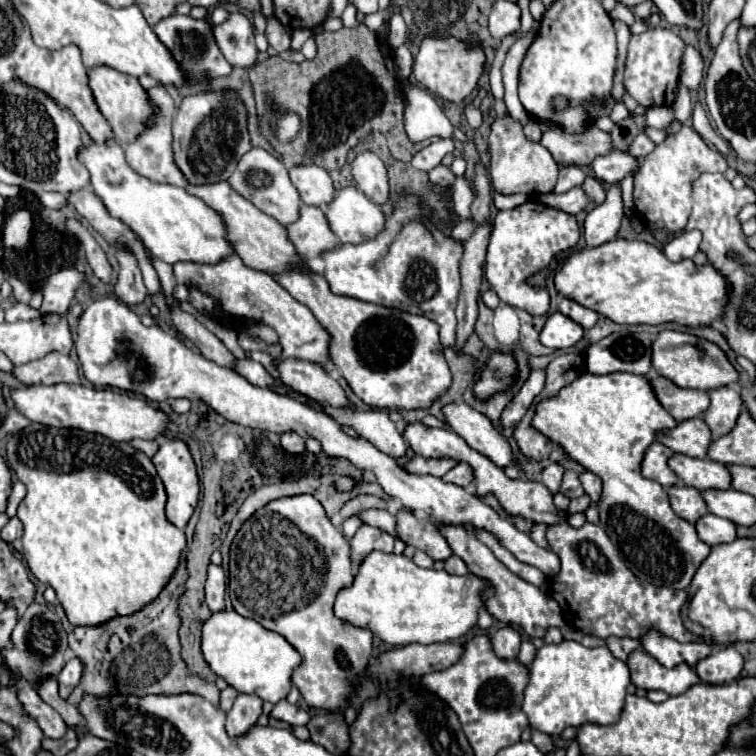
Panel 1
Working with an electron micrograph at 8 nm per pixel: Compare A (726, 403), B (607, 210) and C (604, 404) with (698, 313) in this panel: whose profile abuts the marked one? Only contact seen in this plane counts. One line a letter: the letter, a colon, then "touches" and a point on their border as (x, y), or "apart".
A: apart
B: touches (602, 243)
C: apart

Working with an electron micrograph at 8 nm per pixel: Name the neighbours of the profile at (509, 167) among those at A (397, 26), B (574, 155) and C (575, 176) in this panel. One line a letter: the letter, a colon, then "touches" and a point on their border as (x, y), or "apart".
A: apart
B: touches (550, 153)
C: touches (556, 179)

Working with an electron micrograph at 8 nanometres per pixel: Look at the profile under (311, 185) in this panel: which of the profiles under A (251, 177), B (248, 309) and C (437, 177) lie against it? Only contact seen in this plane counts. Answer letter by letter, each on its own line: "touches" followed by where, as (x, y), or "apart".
A: touches (293, 185)
B: apart
C: apart

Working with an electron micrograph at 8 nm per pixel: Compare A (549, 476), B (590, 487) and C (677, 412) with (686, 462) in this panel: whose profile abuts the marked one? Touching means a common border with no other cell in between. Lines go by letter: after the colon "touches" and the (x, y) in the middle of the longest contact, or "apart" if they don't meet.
A: apart
B: apart
C: apart

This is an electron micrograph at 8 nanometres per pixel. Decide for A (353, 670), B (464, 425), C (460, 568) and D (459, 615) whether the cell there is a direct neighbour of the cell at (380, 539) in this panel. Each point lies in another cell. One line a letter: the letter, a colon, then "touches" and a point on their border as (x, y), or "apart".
A: touches (350, 557)
B: apart
C: apart
D: touches (370, 552)

